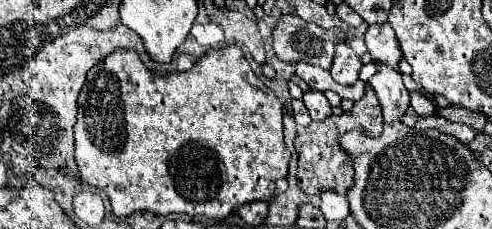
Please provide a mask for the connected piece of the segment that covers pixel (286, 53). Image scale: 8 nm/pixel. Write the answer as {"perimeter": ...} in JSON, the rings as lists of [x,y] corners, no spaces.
{"perimeter":[[[283,16],[273,28],[273,50],[283,62],[295,64],[297,60],[303,60],[303,62],[309,62],[313,66],[321,66],[323,70],[329,70],[329,66],[333,62],[335,46],[339,42],[345,42],[345,40],[347,40],[347,34],[343,32],[343,28],[323,30],[321,26],[305,22],[297,16]]]}

